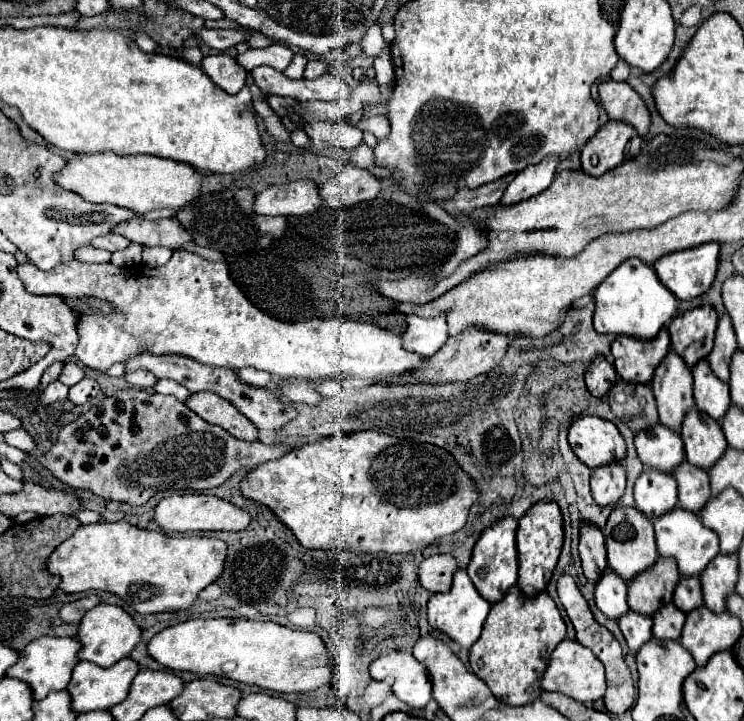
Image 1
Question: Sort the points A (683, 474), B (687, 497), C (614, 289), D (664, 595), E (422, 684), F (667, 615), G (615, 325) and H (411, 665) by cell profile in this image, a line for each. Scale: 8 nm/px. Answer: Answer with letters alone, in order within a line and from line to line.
A B
C G
D
E H
F

